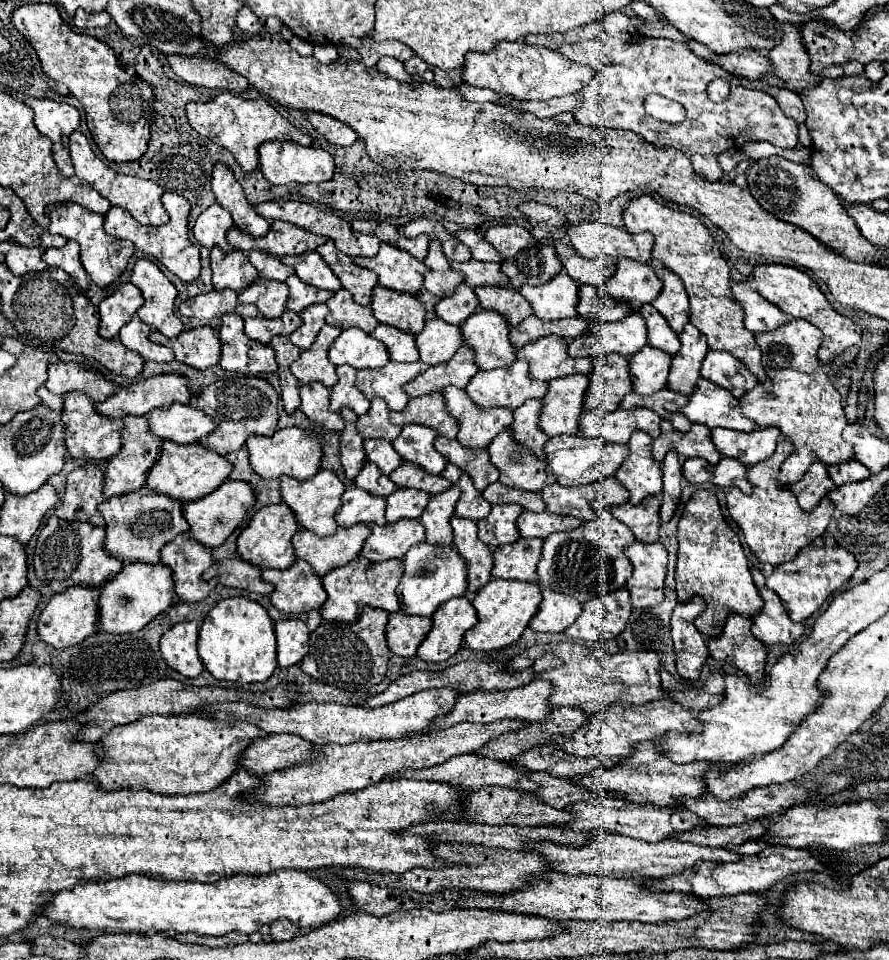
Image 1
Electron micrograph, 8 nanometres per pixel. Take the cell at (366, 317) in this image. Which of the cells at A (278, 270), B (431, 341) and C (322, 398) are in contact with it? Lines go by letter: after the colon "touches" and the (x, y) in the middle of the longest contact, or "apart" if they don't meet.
A: apart
B: apart
C: apart

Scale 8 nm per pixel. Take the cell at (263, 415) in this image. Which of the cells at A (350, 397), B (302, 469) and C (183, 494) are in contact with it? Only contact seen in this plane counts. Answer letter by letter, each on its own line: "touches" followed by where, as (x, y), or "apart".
A: apart
B: touches (259, 435)
C: touches (211, 449)

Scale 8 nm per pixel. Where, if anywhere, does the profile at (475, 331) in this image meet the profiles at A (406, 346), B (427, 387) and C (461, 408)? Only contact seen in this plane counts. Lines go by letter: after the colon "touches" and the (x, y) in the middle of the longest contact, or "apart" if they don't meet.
A: apart
B: touches (472, 356)
C: apart

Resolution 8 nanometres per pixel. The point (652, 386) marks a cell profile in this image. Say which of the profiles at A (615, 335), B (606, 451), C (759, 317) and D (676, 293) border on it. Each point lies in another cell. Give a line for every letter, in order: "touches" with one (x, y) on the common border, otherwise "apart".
A: touches (637, 350)
B: apart
C: apart
D: apart

